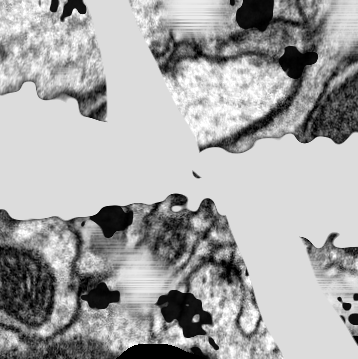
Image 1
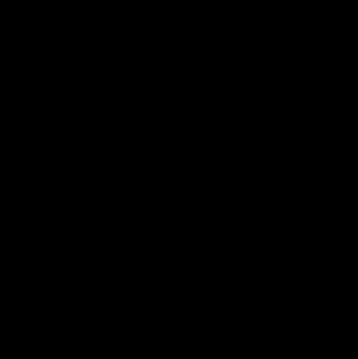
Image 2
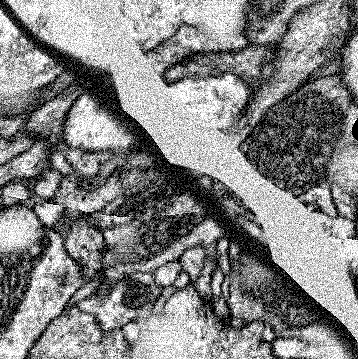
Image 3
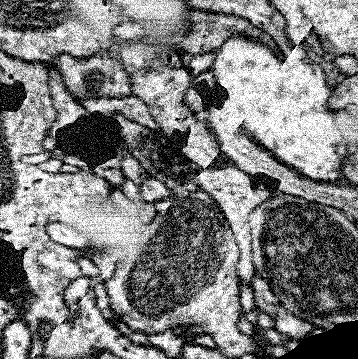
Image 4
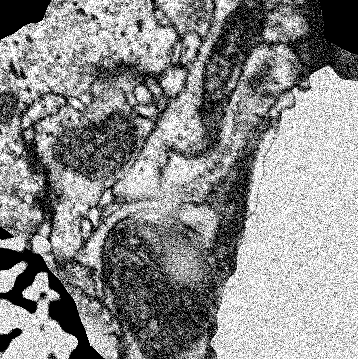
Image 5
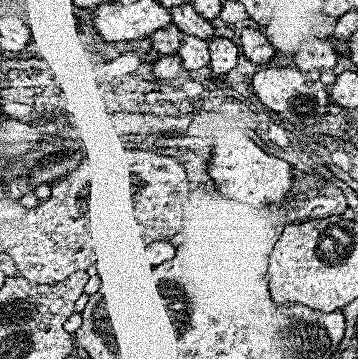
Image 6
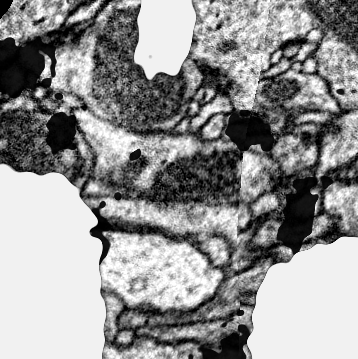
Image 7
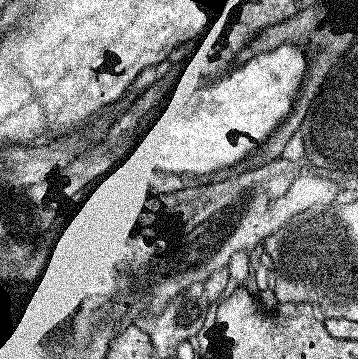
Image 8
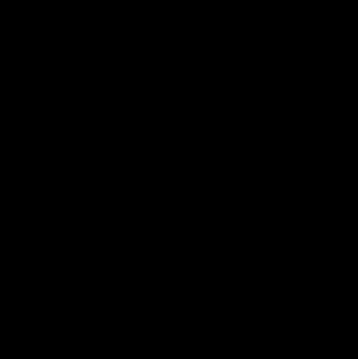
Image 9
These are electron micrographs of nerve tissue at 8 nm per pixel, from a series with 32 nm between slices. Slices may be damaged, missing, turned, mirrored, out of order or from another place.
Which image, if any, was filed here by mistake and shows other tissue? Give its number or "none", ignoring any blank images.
6

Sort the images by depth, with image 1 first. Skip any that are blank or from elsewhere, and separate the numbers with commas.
1, 4, 7, 3, 8, 5

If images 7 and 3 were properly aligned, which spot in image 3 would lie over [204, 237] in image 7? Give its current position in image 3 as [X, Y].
[106, 166]

